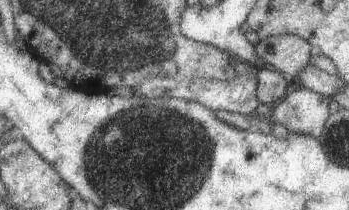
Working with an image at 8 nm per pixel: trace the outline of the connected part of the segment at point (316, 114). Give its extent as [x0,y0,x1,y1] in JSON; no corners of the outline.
[272,86,331,139]

